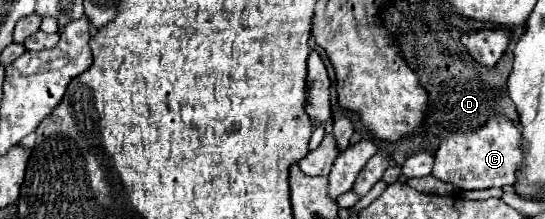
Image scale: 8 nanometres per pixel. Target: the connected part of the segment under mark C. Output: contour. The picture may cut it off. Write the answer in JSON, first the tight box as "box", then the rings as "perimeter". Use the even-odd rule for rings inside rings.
{"box":[432,117,524,189],"perimeter":[[[498,117],[488,121],[482,129],[472,135],[450,135],[440,143],[436,151],[436,163],[432,175],[440,181],[452,183],[458,189],[490,189],[490,187],[504,187],[514,185],[518,181],[520,161],[524,161],[522,149],[522,135],[518,127],[506,119]]]}

